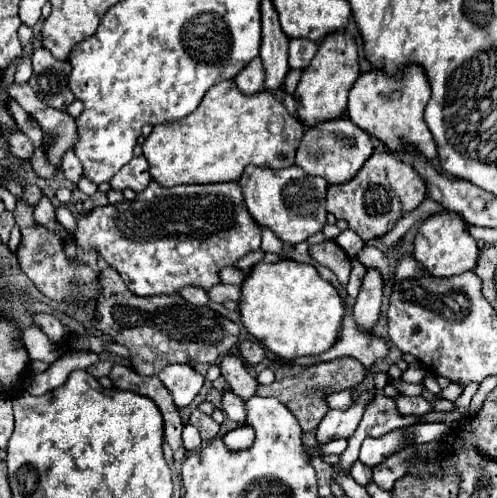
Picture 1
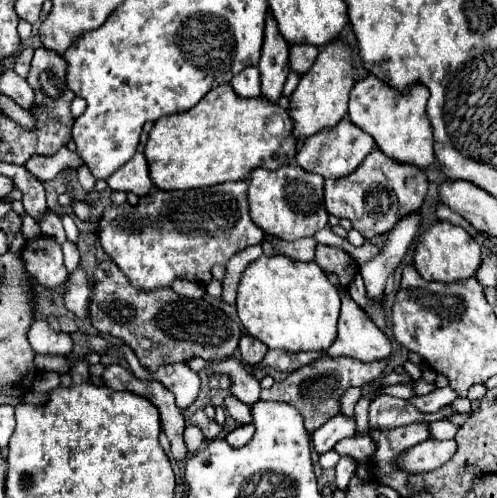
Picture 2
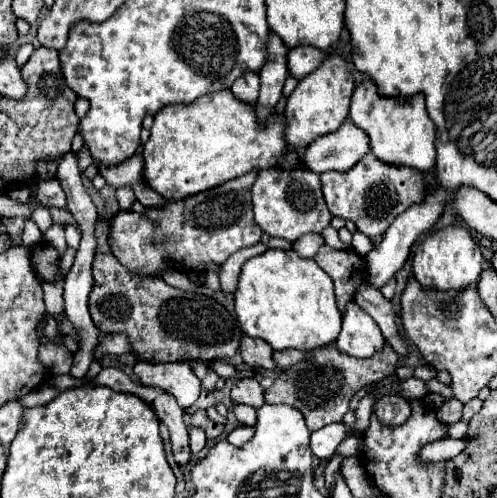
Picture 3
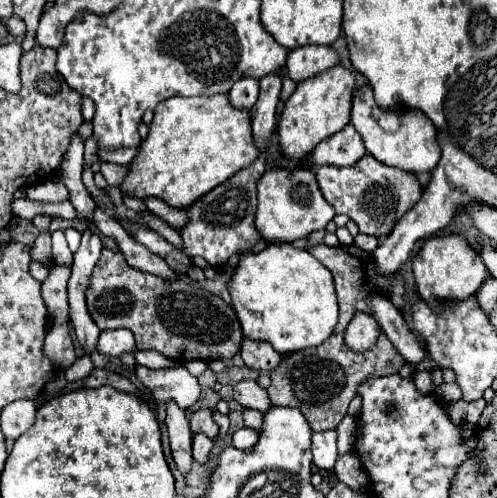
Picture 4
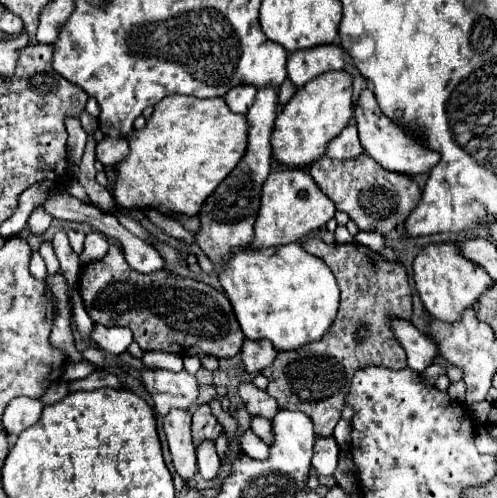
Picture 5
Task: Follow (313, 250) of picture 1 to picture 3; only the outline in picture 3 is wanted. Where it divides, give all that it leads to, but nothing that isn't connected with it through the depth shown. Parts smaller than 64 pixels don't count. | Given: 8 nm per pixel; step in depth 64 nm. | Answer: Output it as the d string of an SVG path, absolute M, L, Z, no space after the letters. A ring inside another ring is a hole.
M320 246L314 260L330 274L336 284L338 308L344 314L346 304L354 300L356 290L368 282L366 258L354 250L334 250L330 246Z

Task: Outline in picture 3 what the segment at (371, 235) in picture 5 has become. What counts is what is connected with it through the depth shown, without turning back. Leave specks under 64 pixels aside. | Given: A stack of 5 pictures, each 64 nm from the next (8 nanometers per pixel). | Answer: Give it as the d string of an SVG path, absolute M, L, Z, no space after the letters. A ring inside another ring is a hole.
M356 232L354 234L354 240L352 240L352 246L354 246L354 250L358 252L358 254L362 254L362 256L366 256L372 248L374 248L374 244L372 244L372 240L368 238L368 236L364 236L364 234L360 234L360 232Z

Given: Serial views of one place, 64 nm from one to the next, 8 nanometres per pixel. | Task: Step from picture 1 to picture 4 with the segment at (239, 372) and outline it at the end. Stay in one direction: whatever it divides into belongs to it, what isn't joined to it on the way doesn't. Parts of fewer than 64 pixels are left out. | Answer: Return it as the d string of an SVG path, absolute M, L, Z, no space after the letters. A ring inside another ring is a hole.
M242 380L234 386L234 400L238 400L244 408L268 412L272 408L272 402L268 398L268 392L258 386L256 380Z

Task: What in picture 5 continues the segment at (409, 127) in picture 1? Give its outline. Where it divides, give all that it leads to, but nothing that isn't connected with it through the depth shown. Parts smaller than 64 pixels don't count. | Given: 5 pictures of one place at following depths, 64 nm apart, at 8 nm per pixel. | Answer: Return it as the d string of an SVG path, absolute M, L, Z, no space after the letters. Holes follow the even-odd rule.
M362 90L360 94L360 100L356 104L356 110L354 110L354 118L356 118L356 126L358 126L358 132L360 132L360 142L366 150L366 154L370 158L374 158L382 168L386 168L388 172L398 172L398 174L408 174L408 176L416 176L416 174L426 174L430 172L438 160L440 160L440 154L434 152L434 150L428 150L420 140L416 140L414 136L406 134L400 126L396 126L392 120L388 120L382 112L380 112L380 106L374 98L374 92L372 90Z

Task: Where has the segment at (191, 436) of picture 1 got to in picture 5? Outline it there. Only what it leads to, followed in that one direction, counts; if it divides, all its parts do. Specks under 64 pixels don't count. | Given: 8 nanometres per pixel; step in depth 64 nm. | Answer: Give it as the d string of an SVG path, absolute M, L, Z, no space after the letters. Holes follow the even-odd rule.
M200 444L198 446L198 472L204 480L214 480L220 474L220 458L214 450L214 444Z

